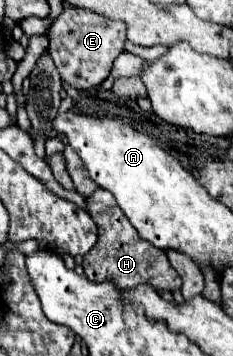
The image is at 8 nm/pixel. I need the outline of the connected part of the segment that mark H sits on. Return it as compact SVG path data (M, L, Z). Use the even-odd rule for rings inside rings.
M98 189L92 197L86 199L88 211L98 225L98 241L96 245L84 255L84 271L90 281L112 281L118 289L128 289L138 283L150 283L156 289L176 291L180 289L182 281L178 273L168 263L168 257L162 249L146 243L138 231L130 225L122 209L116 205L112 193Z

